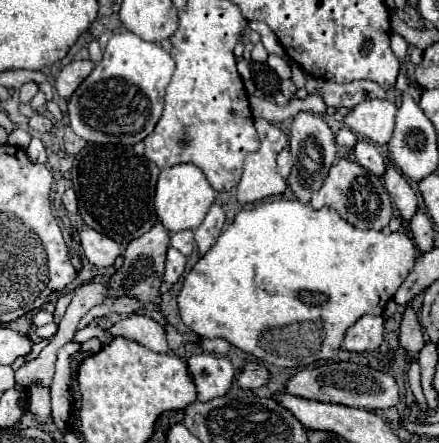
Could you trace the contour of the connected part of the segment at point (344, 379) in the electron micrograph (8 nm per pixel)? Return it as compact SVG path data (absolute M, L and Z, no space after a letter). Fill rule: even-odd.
M328 363L328 365L304 369L288 381L286 391L298 397L314 399L314 401L340 403L340 405L360 407L360 409L370 409L370 411L388 409L400 401L398 385L392 375L386 375L382 371L376 371L358 363Z

